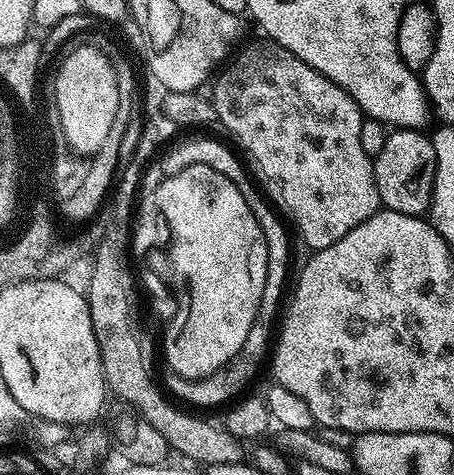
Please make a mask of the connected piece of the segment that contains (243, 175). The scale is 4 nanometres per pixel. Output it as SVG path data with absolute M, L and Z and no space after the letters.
M186 139L183 143L177 143L178 142L175 142L173 146L165 152L165 154L167 153L166 156L163 154L161 158L157 160L157 163L159 162L159 176L161 176L162 179L167 179L176 173L180 173L180 169L188 169L188 165L208 165L208 169L216 169L220 173L224 173L236 185L236 189L240 189L240 193L244 193L244 201L248 201L248 209L252 209L252 213L256 217L256 221L264 233L266 248L268 249L268 273L264 281L266 303L260 301L260 309L258 310L258 312L262 314L262 319L256 317L258 327L252 325L252 329L248 333L248 341L244 341L244 345L236 353L236 357L232 357L232 361L228 361L220 369L216 369L216 373L208 373L208 377L189 379L188 377L180 377L179 375L170 373L167 374L166 383L164 379L165 390L169 392L175 400L181 401L191 408L202 409L198 407L222 406L222 408L225 408L227 405L233 404L235 400L246 391L244 390L245 387L257 377L258 370L262 367L262 362L264 362L265 359L267 362L268 352L272 347L272 336L276 331L276 320L280 315L280 307L278 311L278 302L281 301L282 290L286 287L286 266L290 263L290 235L286 232L287 224L284 222L283 216L275 210L271 200L267 198L263 192L262 196L261 193L254 188L254 183L250 180L249 173L242 168L241 161L238 160L220 140Z

